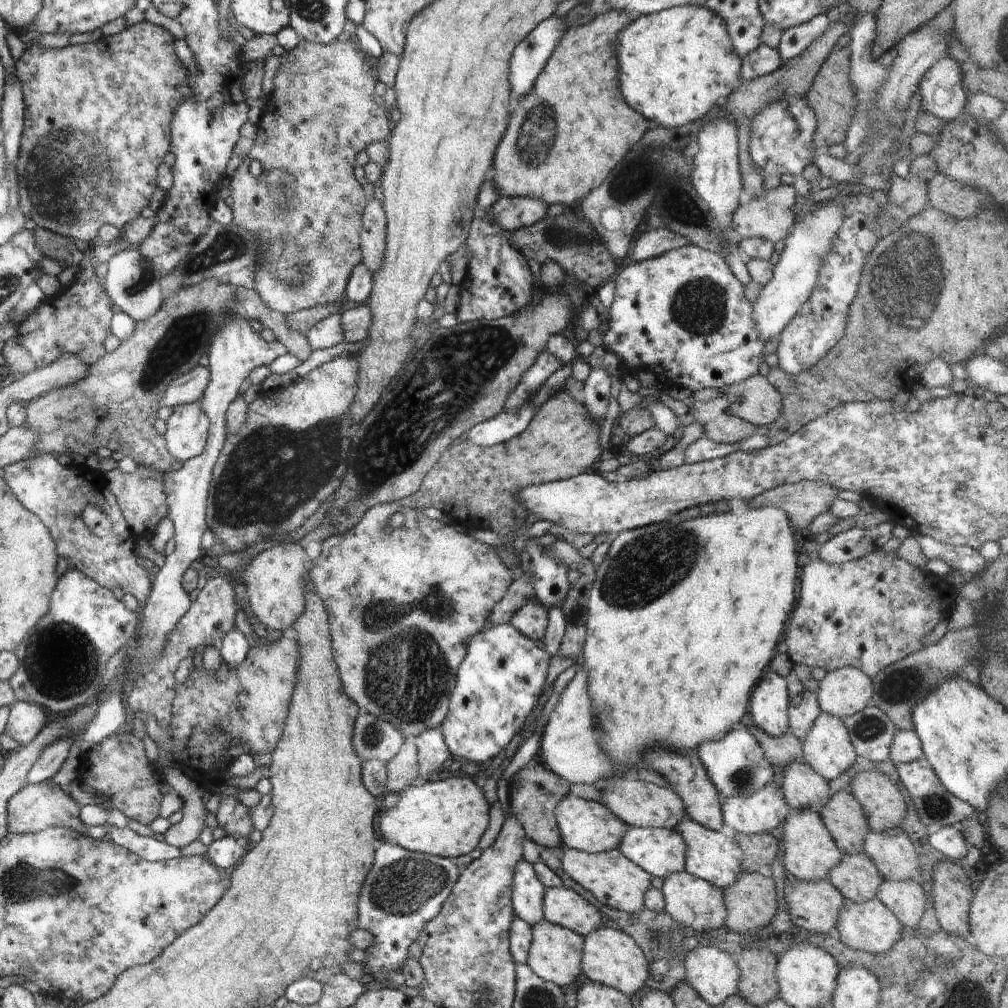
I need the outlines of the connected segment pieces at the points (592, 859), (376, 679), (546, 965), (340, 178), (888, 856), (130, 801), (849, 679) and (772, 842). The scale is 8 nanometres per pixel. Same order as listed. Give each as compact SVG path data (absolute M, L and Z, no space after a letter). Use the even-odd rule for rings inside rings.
M564 847L559 857L562 868L569 878L593 894L600 904L611 906L620 911L625 910L632 914L642 912L642 909L645 908L644 894L652 888L652 876L628 860L620 850L614 849L594 854Z
M398 502L390 504L376 504L372 506L358 521L354 528L350 528L344 534L330 535L322 541L320 555L310 563L308 581L313 584L316 594L324 603L328 613L329 630L331 634L331 647L339 670L340 680L348 692L350 698L354 698L360 706L364 706L368 712L382 716L394 724L406 740L413 740L420 736L424 730L436 730L441 728L446 715L448 714L450 697L456 686L456 675L458 667L468 650L470 640L488 625L488 618L492 609L506 594L510 583L513 581L512 570L504 566L500 556L496 554L496 547L488 546L472 538L471 531L457 529L455 525L446 520L430 519L421 510L405 507ZM395 512L402 512L405 522L400 527L390 525L390 517Z
M546 919L531 926L532 944L528 951L528 966L534 974L559 987L572 984L576 978L582 977L582 951L584 938L581 934L568 930L563 926L552 924Z
M299 37L298 46L281 55L280 67L273 78L274 90L267 96L265 102L266 107L261 111L260 122L257 124L258 132L254 141L254 146L250 149L248 156L242 160L242 164L234 171L234 174L229 178L229 188L232 196L232 212L235 217L235 223L240 228L248 229L248 232L256 232L259 237L259 248L257 254L257 267L254 272L254 289L259 293L260 298L267 304L268 308L282 312L285 315L294 313L301 309L312 308L318 305L333 304L339 302L344 296L346 285L355 266L358 266L362 260L362 252L360 252L360 231L362 231L361 212L362 207L367 203L366 194L360 182L354 177L354 169L357 166L356 155L368 146L370 142L386 142L389 139L392 126L386 116L385 109L381 108L374 96L377 96L374 88L379 79L378 69L380 64L377 58L370 58L362 51L358 40L349 41L332 41L328 44L314 43ZM252 160L258 160L263 164L264 172L254 178L250 174L249 166ZM271 168L286 170L294 175L298 184L298 200L294 204L292 210L280 210L276 206L276 202L271 197L268 190L266 178Z
M901 827L893 828L892 831L888 830L888 832L868 832L868 836L864 838L864 853L872 859L886 880L906 882L920 878L920 862L918 862L916 848Z
M120 731L100 742L87 754L90 768L86 772L84 783L108 796L113 806L127 819L149 825L159 817L159 806L163 797L160 783L163 774L158 774L146 758L148 744L144 744L144 740L140 738L137 734Z
M844 666L827 672L815 693L821 712L844 719L868 707L873 692L871 678L858 668Z
M735 832L733 838L744 854L744 860L740 864L742 872L767 873L779 853L778 840L769 833L740 834Z

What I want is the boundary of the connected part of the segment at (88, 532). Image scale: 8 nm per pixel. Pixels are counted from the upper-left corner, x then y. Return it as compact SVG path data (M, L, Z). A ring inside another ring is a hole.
M50 453L34 454L27 459L9 464L3 469L3 479L12 488L20 504L36 516L40 516L40 520L44 520L44 524L52 528L52 536L56 537L56 544L60 544L60 556L67 558L71 567L85 573L100 586L112 589L112 586L120 584L126 593L132 594L142 605L146 596L150 596L152 576L146 578L142 568L136 564L136 556L130 546L134 544L134 538L128 530L129 524L123 515L118 498L106 486L106 481L102 476L86 466L77 464L62 466L57 456Z

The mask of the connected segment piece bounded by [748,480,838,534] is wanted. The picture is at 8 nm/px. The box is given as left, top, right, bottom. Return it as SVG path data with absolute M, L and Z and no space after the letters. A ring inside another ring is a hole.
M817 480L783 484L751 499L750 508L774 507L786 512L796 534L806 534L816 516L826 512L837 498L838 490Z

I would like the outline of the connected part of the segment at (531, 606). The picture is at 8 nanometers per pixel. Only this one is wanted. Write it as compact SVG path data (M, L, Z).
M535 599L528 601L511 618L511 625L530 640L543 638L548 626L548 609Z

